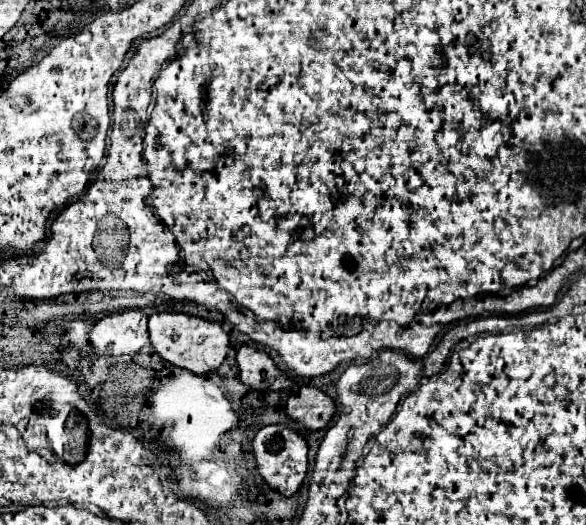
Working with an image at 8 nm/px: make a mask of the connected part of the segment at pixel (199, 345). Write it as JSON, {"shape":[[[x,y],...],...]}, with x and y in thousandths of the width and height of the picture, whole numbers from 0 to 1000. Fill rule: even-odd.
{"shape":[[[265,596],[254,604],[254,650],[261,665],[288,691],[323,703],[329,710],[353,710],[370,703],[391,665],[391,638],[374,615],[326,604],[316,596]]]}

